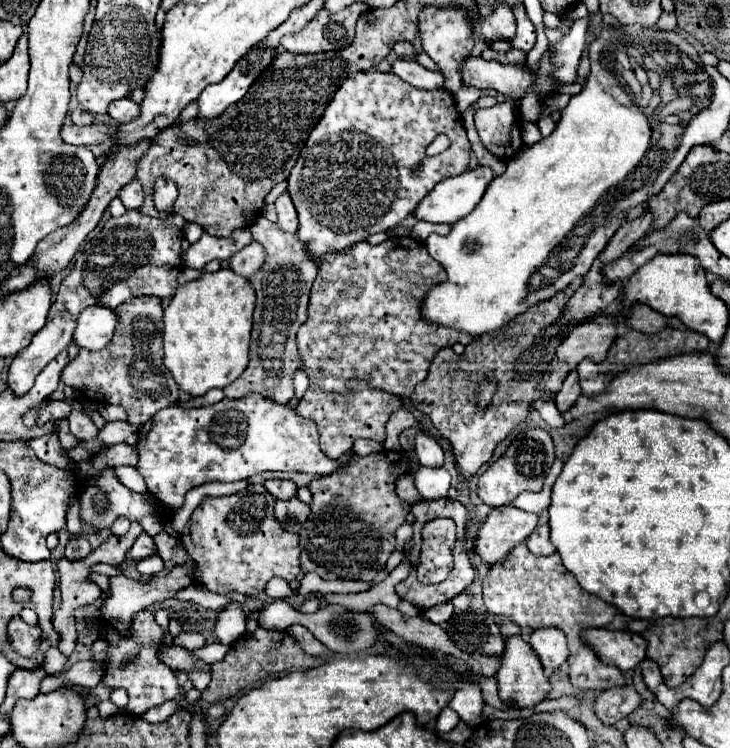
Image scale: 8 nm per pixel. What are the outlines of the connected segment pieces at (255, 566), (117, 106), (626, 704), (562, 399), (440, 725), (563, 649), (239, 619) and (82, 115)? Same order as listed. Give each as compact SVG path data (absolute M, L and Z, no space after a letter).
M250 484L236 494L204 498L200 502L180 536L180 542L194 560L200 586L216 594L242 592L258 596L270 578L280 576L292 582L300 574L298 534L284 532L276 524L272 516L274 502L274 496L262 484Z
M122 98L122 100L114 100L110 106L108 106L108 116L116 122L128 122L128 120L134 120L138 114L138 104L128 100L128 98Z
M628 684L624 688L604 690L594 702L594 712L606 726L614 726L614 722L626 718L638 706L640 706L640 694L632 684Z
M570 372L570 374L566 376L566 380L564 380L562 390L554 396L554 402L556 402L556 406L558 406L560 412L566 412L566 410L572 408L572 404L576 404L578 396L580 396L578 376L576 376L576 372Z
M446 708L446 710L444 710L444 714L440 714L440 716L438 716L438 720L436 720L436 730L438 730L438 732L450 732L450 730L454 730L454 728L456 728L456 724L458 724L458 722L460 722L458 714L456 714L454 710Z
M538 628L530 634L528 644L546 670L556 670L568 660L566 636L560 628Z
M238 602L228 604L216 622L214 632L216 632L218 640L226 646L230 646L234 640L238 640L244 634L244 620L246 620L246 614L240 610Z
M76 108L70 114L70 118L72 118L72 124L76 124L76 126L90 126L90 124L94 124L94 116L90 112L86 112L86 110L80 110L80 108Z

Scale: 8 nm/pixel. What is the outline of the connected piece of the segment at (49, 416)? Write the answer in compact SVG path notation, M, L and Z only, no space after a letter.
M50 401L50 404L42 408L37 419L37 425L42 426L50 420L60 420L68 418L72 411L72 407L67 401Z

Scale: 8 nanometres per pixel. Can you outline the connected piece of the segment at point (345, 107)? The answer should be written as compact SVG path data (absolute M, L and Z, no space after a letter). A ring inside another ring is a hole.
M370 70L348 76L328 102L328 108L310 132L300 158L288 176L288 194L292 196L300 220L296 234L316 260L322 260L328 252L352 248L352 244L368 240L374 232L386 232L396 224L402 224L440 180L466 172L468 162L470 142L464 124L460 122L460 114L456 112L456 98L452 92L444 88L412 88L392 72L384 74ZM438 134L450 138L450 148L438 156L426 158L426 148ZM416 164L422 164L418 174L414 174Z

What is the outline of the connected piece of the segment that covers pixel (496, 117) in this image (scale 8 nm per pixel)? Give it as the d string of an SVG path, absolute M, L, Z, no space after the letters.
M504 100L488 110L476 110L474 122L482 144L496 158L508 160L522 148L520 128L516 126L516 106Z

